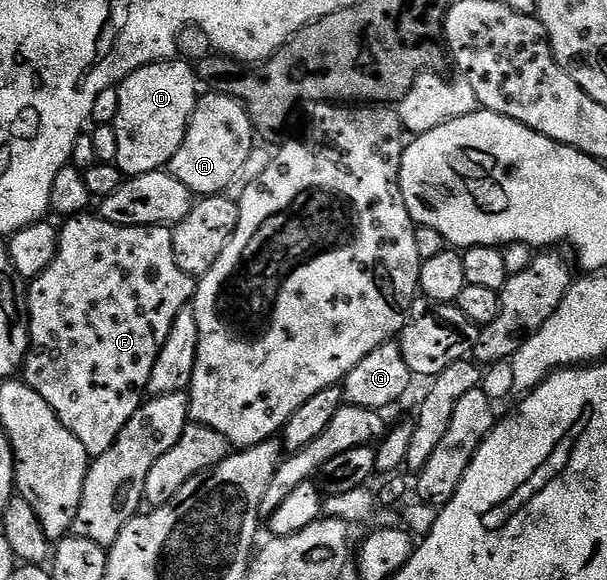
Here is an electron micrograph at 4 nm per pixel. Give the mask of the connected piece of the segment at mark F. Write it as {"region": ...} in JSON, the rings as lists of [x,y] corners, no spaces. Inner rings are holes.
{"region":[[[82,215],[80,217],[68,218],[60,226],[59,236],[57,239],[57,254],[51,263],[51,267],[47,267],[47,271],[43,271],[43,275],[32,278],[31,284],[27,289],[29,299],[29,356],[25,358],[23,366],[23,380],[25,384],[30,385],[32,389],[39,395],[43,395],[43,399],[47,403],[47,407],[51,407],[51,411],[55,411],[57,418],[63,423],[63,427],[67,427],[67,431],[71,431],[71,435],[75,435],[75,439],[79,439],[79,443],[83,443],[83,447],[89,452],[90,458],[103,455],[103,451],[107,451],[115,443],[115,439],[119,435],[119,431],[123,431],[123,427],[127,427],[127,423],[131,419],[131,415],[135,415],[135,411],[142,405],[143,398],[146,396],[149,388],[149,380],[151,379],[151,367],[155,367],[155,359],[159,359],[159,351],[163,347],[163,343],[167,339],[167,335],[171,331],[171,327],[175,323],[175,315],[179,315],[179,311],[183,311],[193,300],[193,294],[197,291],[198,278],[187,275],[187,271],[183,271],[183,267],[179,267],[179,263],[175,263],[175,247],[173,246],[173,230],[168,225],[116,225],[110,221],[105,221],[99,215]]]}

